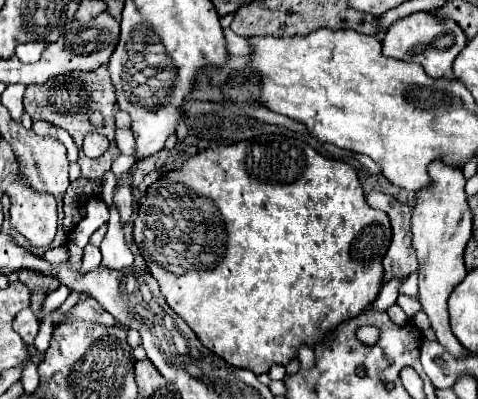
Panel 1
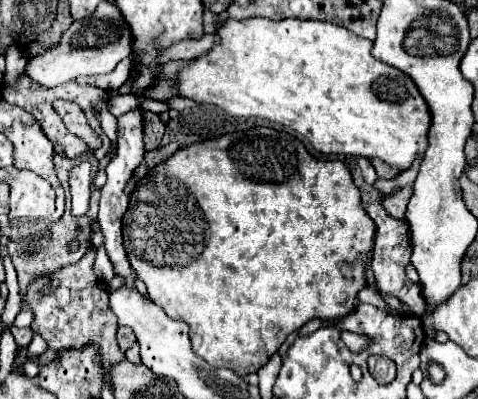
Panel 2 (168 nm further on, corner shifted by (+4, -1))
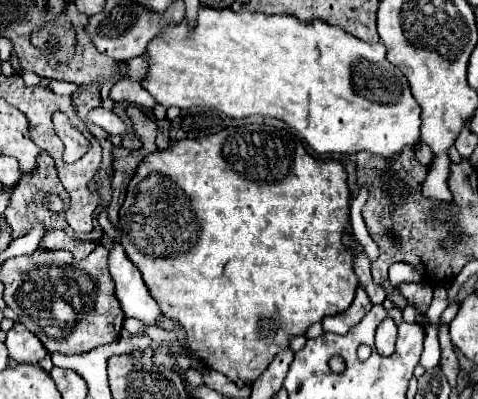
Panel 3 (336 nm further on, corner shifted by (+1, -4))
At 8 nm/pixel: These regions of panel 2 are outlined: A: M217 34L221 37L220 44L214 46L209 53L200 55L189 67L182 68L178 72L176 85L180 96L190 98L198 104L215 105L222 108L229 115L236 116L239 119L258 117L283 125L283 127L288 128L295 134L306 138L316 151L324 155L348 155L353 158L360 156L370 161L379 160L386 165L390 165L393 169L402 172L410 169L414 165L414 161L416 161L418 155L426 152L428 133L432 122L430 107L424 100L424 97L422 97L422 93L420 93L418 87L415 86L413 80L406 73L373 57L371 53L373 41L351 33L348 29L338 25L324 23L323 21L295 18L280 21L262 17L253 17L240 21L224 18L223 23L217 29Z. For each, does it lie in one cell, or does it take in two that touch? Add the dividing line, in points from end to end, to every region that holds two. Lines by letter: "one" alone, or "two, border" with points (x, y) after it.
A: one

